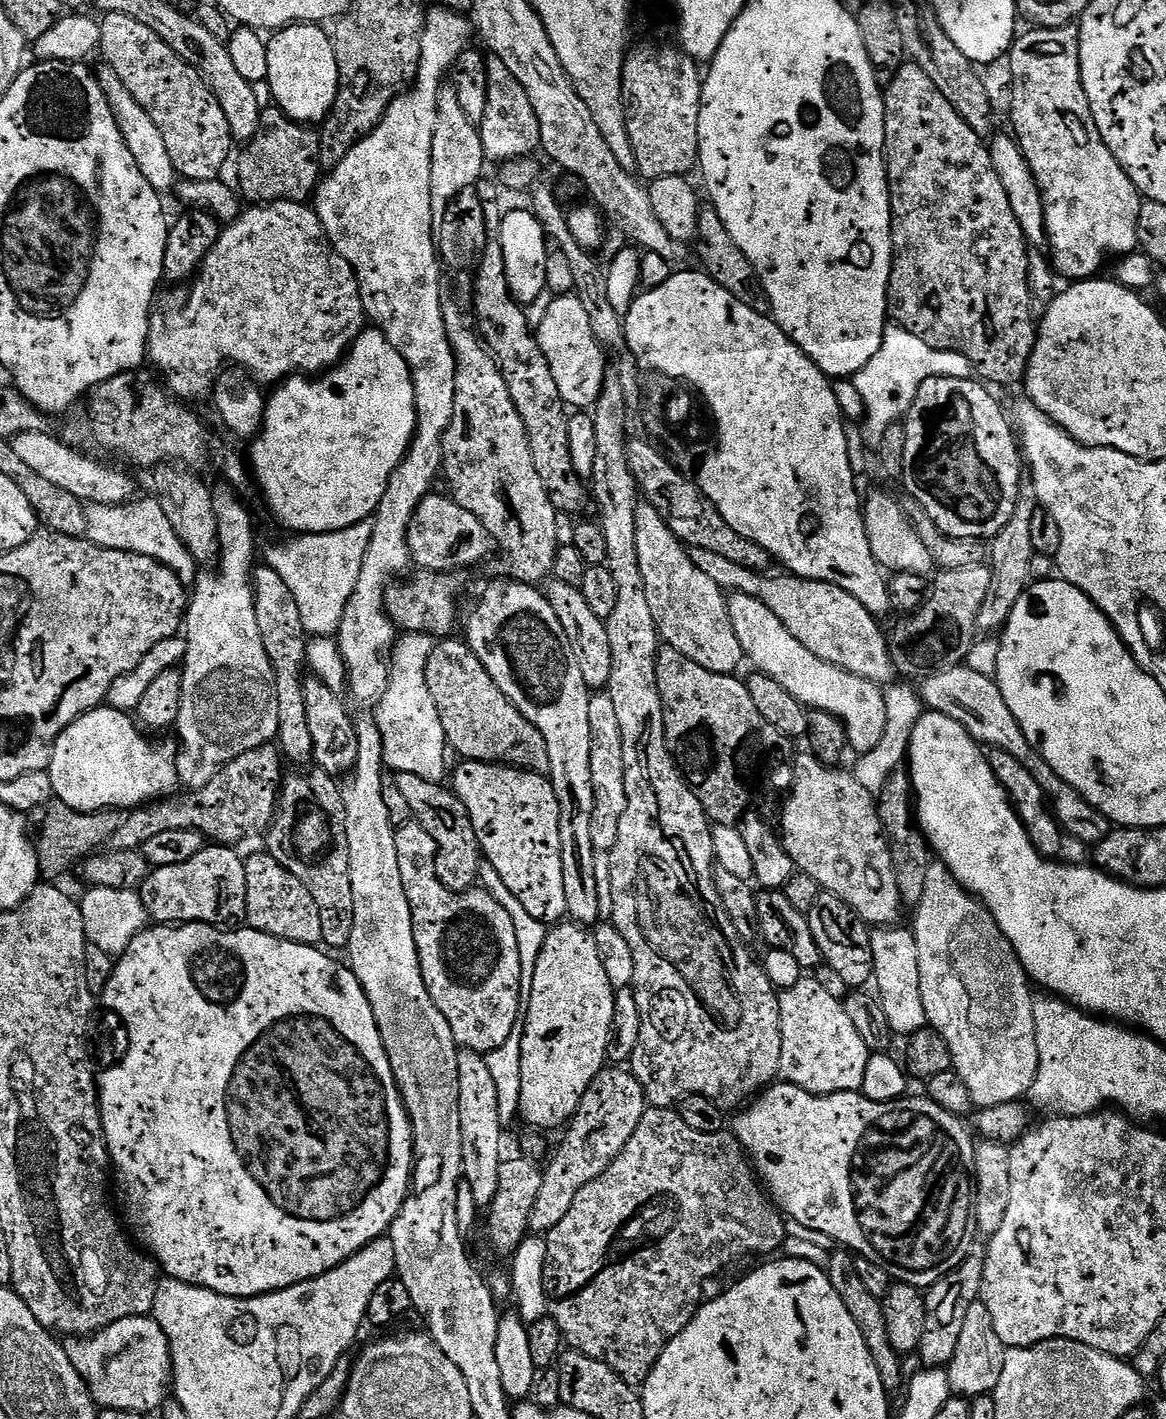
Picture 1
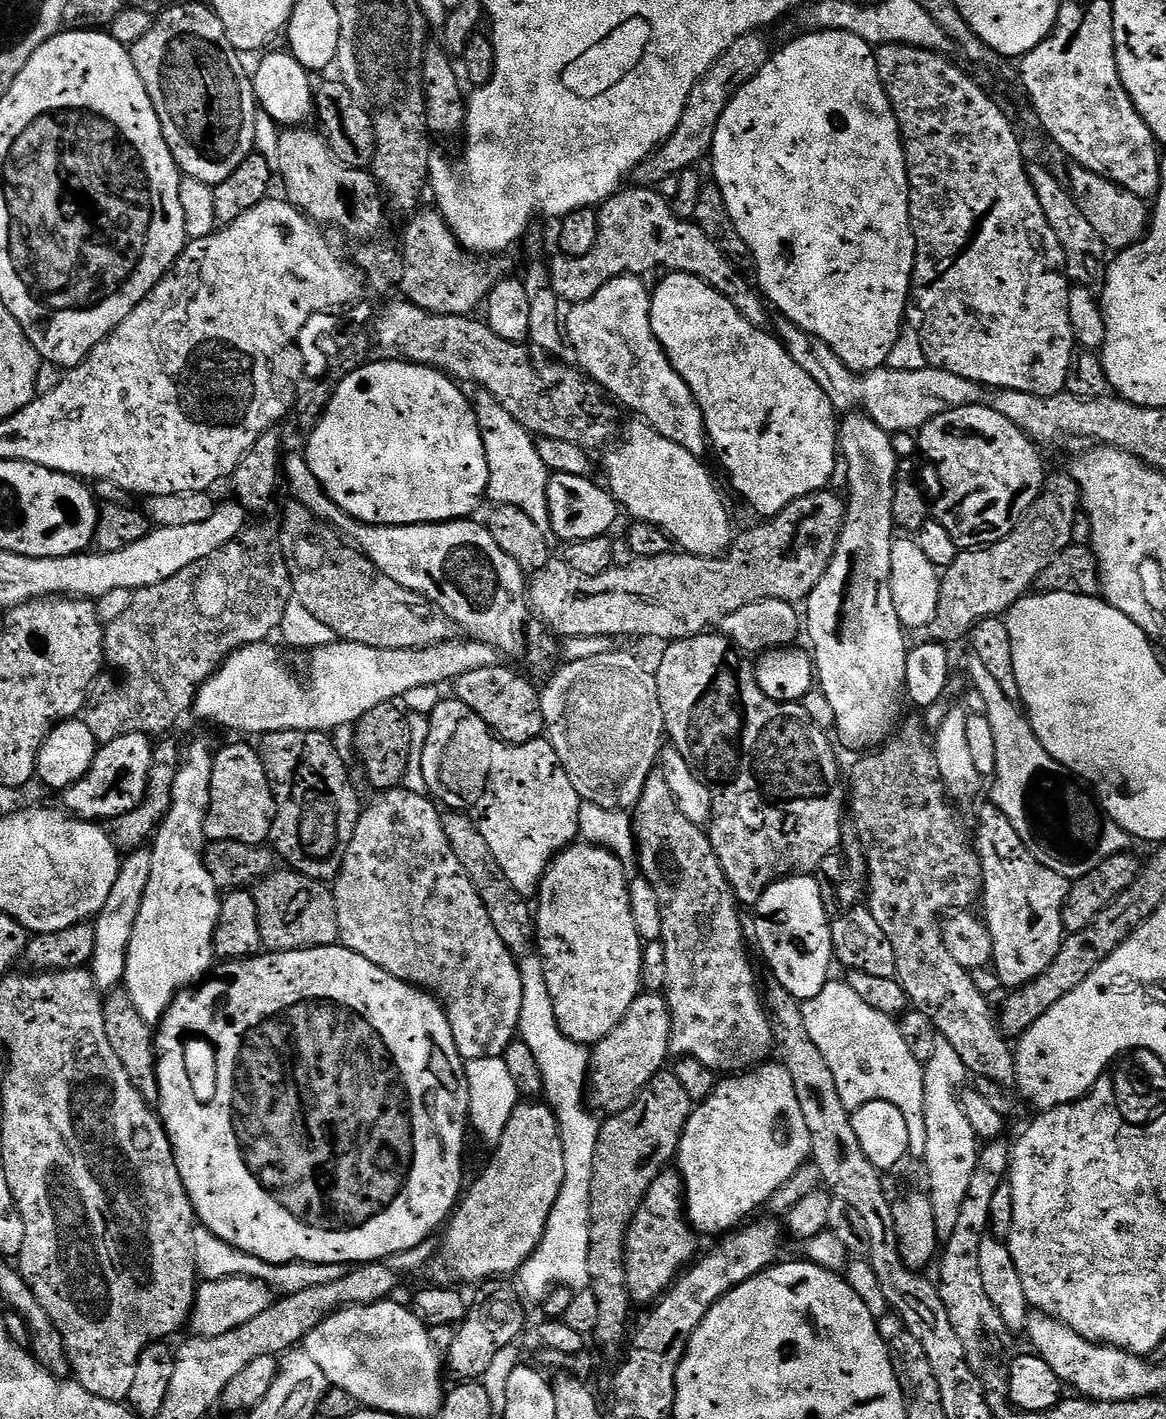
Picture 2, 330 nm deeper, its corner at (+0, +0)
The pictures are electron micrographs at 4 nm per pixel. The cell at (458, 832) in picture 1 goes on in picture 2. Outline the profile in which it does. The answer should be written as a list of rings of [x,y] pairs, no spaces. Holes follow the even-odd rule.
[[[448,810],[443,813],[442,819],[446,838],[454,854],[458,854],[458,862],[462,862],[462,870],[466,870],[474,890],[478,890],[486,906],[486,914],[490,914],[490,922],[494,922],[494,930],[498,930],[502,942],[506,942],[513,956],[523,958],[529,955],[534,948],[534,912],[529,901],[520,896],[514,886],[510,886],[506,874],[502,874],[502,866],[498,866],[494,854],[490,854],[490,846],[486,846],[486,838],[482,838],[478,826],[474,826],[469,816]]]

